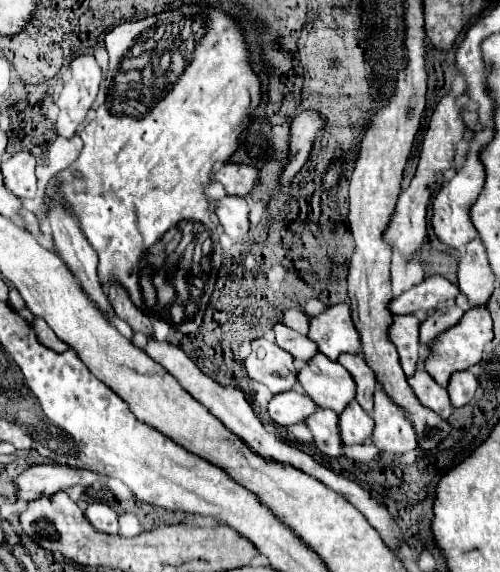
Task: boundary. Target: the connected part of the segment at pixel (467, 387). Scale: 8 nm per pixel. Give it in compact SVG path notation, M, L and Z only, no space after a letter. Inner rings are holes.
M470 371L454 373L454 377L450 377L450 383L446 387L450 401L452 401L452 407L462 407L462 405L470 403L476 387L478 387L478 381Z

